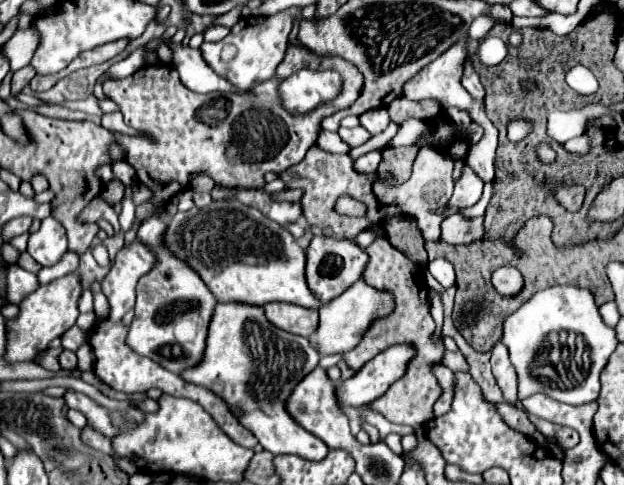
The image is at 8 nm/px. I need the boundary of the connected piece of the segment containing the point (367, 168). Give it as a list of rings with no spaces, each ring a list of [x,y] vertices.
[[[372,151],[354,161],[354,171],[360,175],[374,175],[380,165],[380,151]]]

